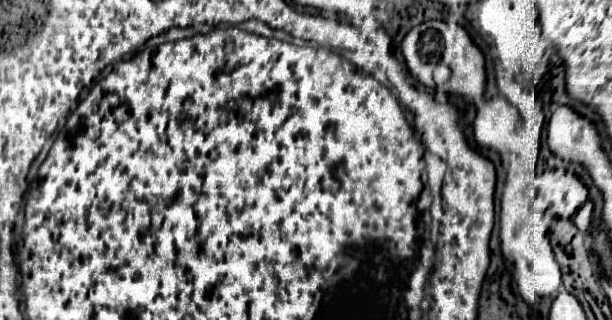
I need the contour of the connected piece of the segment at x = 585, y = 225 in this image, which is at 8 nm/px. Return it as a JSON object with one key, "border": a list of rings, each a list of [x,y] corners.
{"border":[[[587,199],[583,203],[583,207],[579,207],[579,211],[573,217],[573,223],[577,225],[579,231],[583,231],[585,235],[593,233],[593,223],[591,223],[591,215],[593,215],[593,201]]]}

